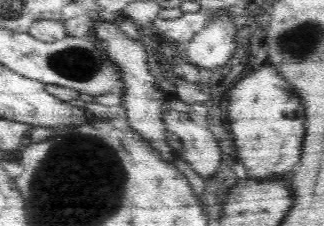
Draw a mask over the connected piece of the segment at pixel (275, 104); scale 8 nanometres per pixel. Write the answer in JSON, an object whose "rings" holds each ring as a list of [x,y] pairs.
{"rings":[[[267,60],[261,68],[252,71],[230,91],[227,107],[231,133],[238,159],[246,169],[246,177],[254,181],[274,181],[290,177],[288,173],[300,159],[304,141],[304,109],[296,92],[278,69]]]}

